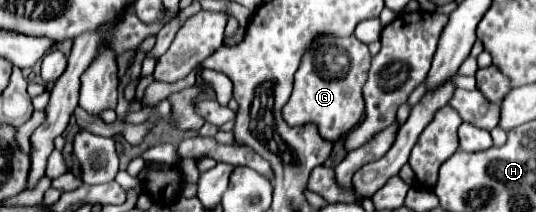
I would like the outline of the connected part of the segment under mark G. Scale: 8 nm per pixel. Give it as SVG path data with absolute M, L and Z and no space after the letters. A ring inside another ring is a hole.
M324 37L316 41L296 73L292 97L282 109L284 121L292 127L314 123L322 139L342 139L364 117L362 85L366 83L368 69L368 45L360 43L356 37Z

